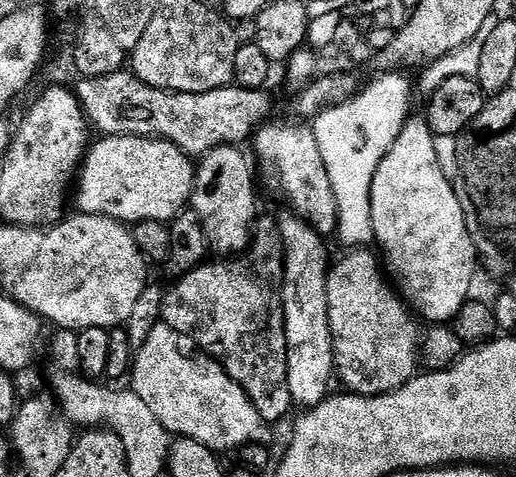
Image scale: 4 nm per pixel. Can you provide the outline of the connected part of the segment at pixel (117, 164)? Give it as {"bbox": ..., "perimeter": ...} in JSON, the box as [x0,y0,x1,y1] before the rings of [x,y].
{"bbox":[76,134,196,224],"perimeter":[[[115,134],[98,141],[89,147],[76,182],[77,209],[81,213],[102,214],[105,218],[114,218],[123,224],[137,224],[148,220],[169,224],[191,205],[196,166],[191,155],[184,153],[179,146],[162,138],[133,138],[131,134]]]}

